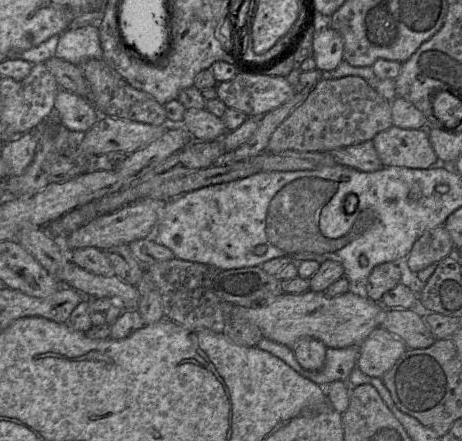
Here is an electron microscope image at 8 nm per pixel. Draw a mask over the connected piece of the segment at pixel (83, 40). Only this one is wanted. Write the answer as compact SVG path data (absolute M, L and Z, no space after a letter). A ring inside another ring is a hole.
M87 25L60 34L54 56L75 65L88 59L102 59L97 25Z

